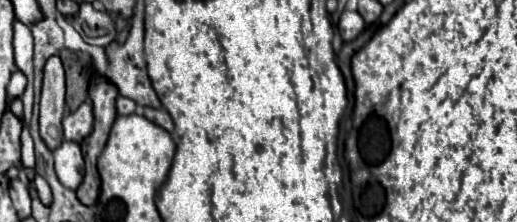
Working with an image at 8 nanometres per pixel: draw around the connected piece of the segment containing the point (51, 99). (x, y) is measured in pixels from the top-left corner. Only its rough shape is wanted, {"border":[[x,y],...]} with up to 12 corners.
{"border":[[45,64],[39,134],[49,150],[63,142],[65,72]]}

